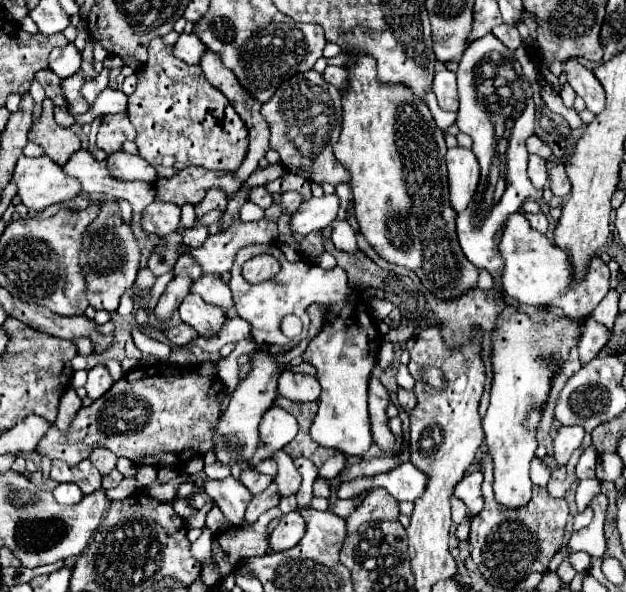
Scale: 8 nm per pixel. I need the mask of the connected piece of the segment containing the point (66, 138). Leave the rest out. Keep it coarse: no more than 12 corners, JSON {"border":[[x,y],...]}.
{"border":[[50,99],[28,139],[64,165],[80,149],[70,129],[56,125]]}

